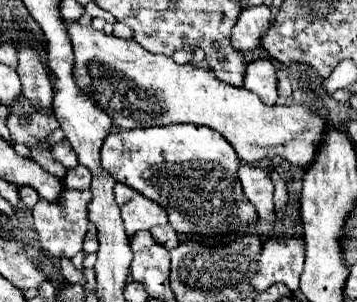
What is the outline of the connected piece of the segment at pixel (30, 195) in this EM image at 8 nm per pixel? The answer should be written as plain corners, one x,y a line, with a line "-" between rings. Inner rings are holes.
19,187
19,195
23,199
23,203
27,205
27,209
33,209
35,203
39,201
39,195
35,189
29,189
29,187

